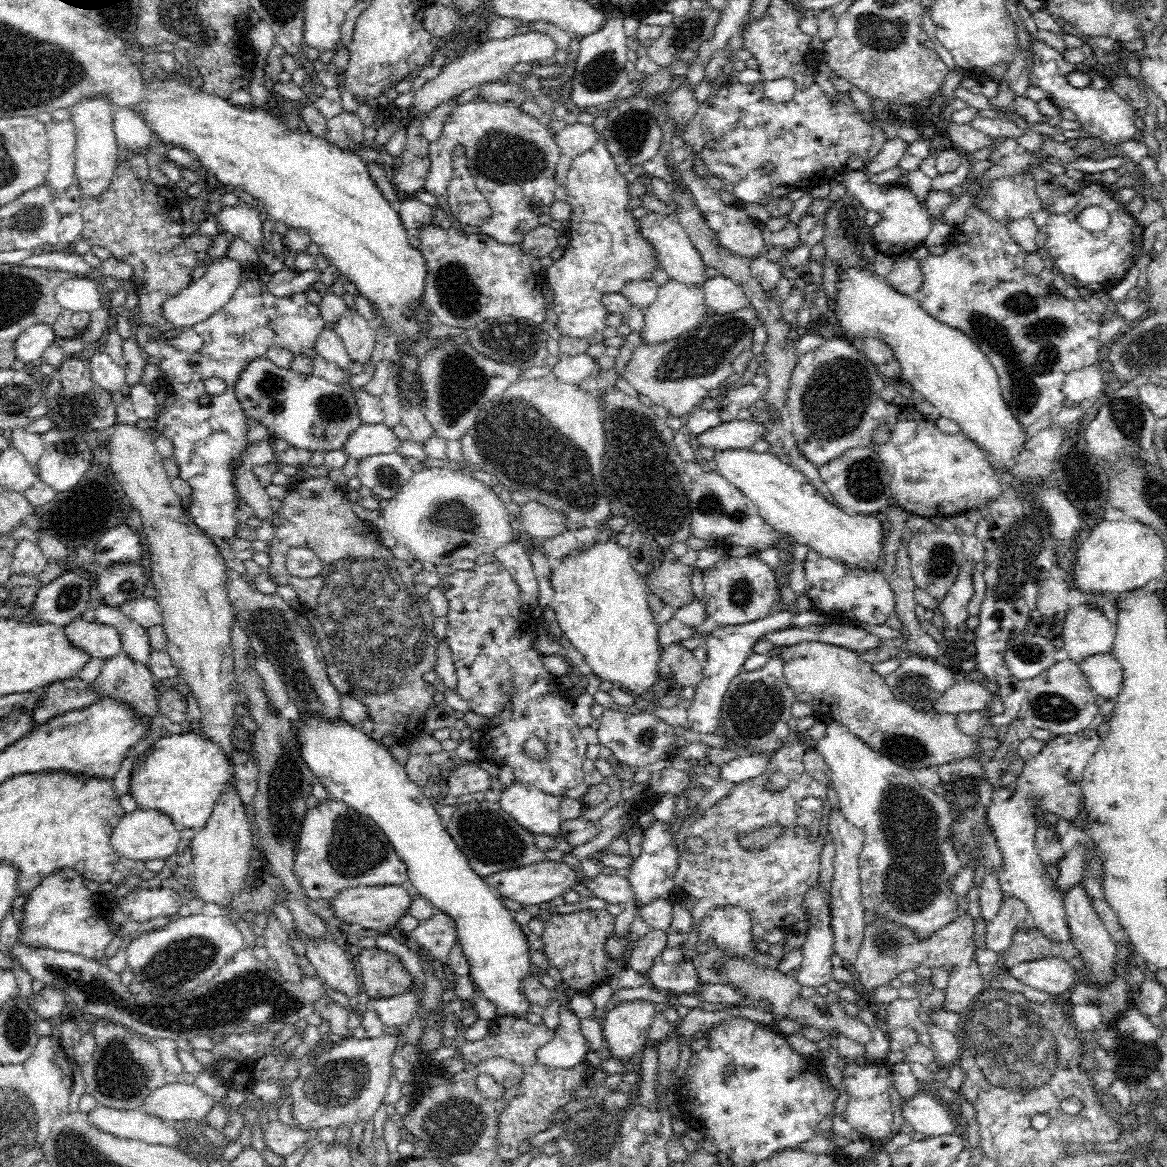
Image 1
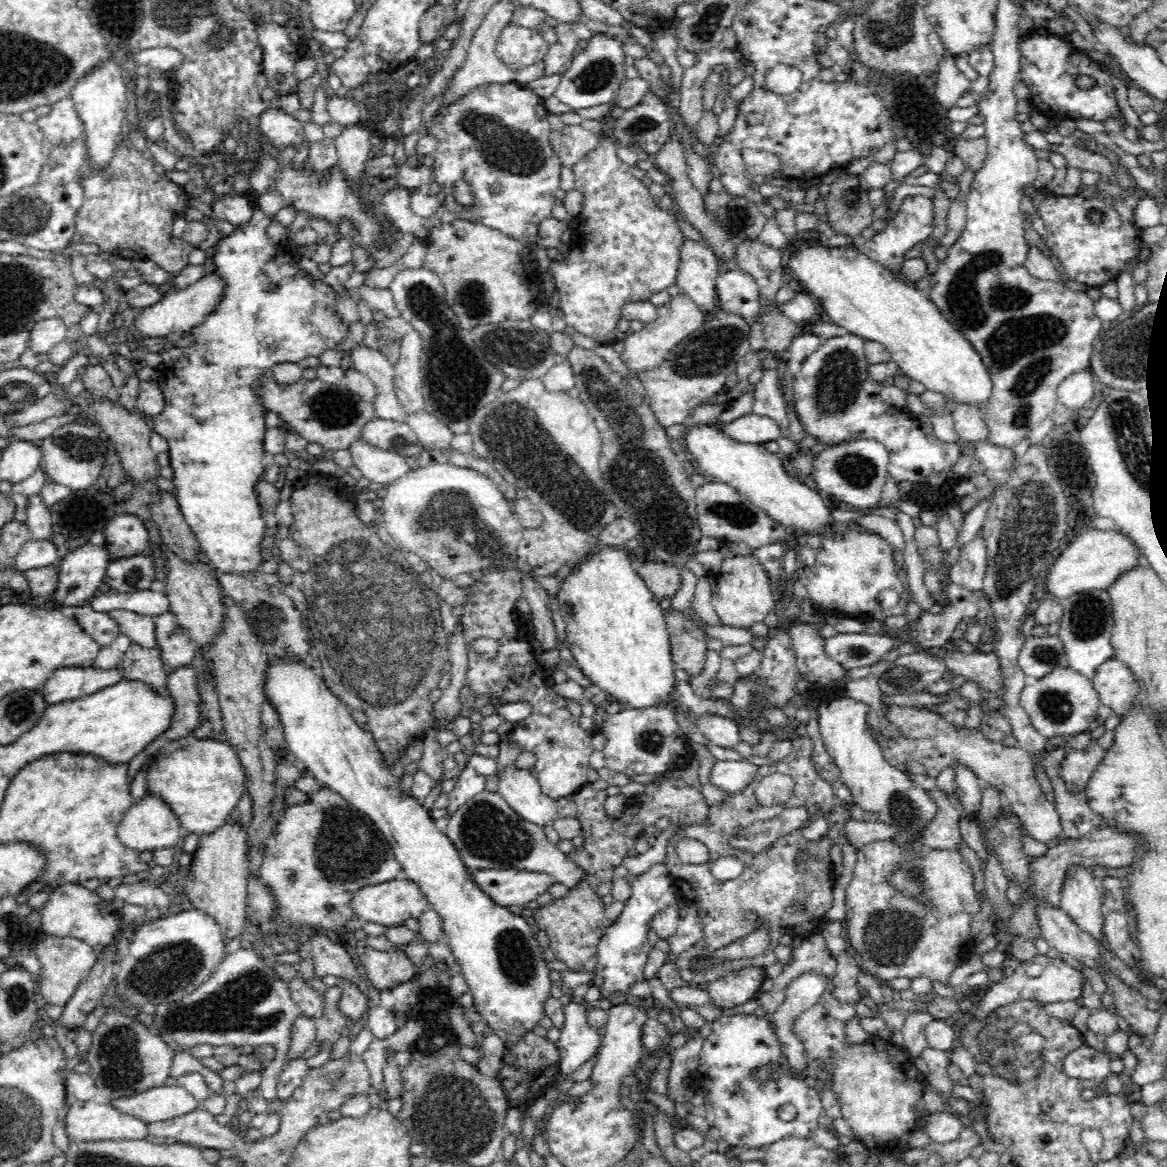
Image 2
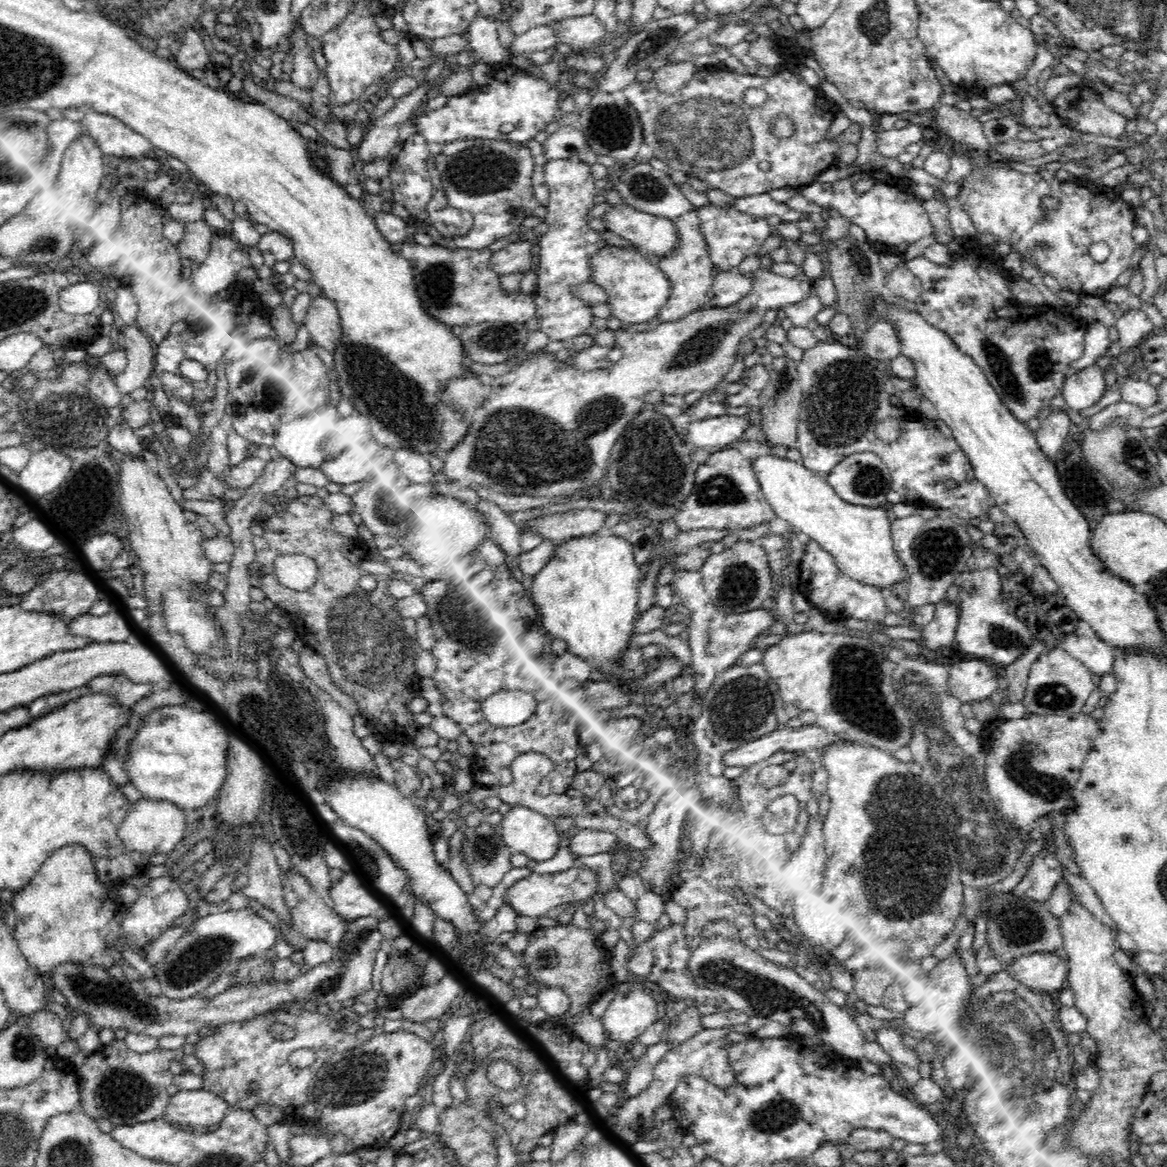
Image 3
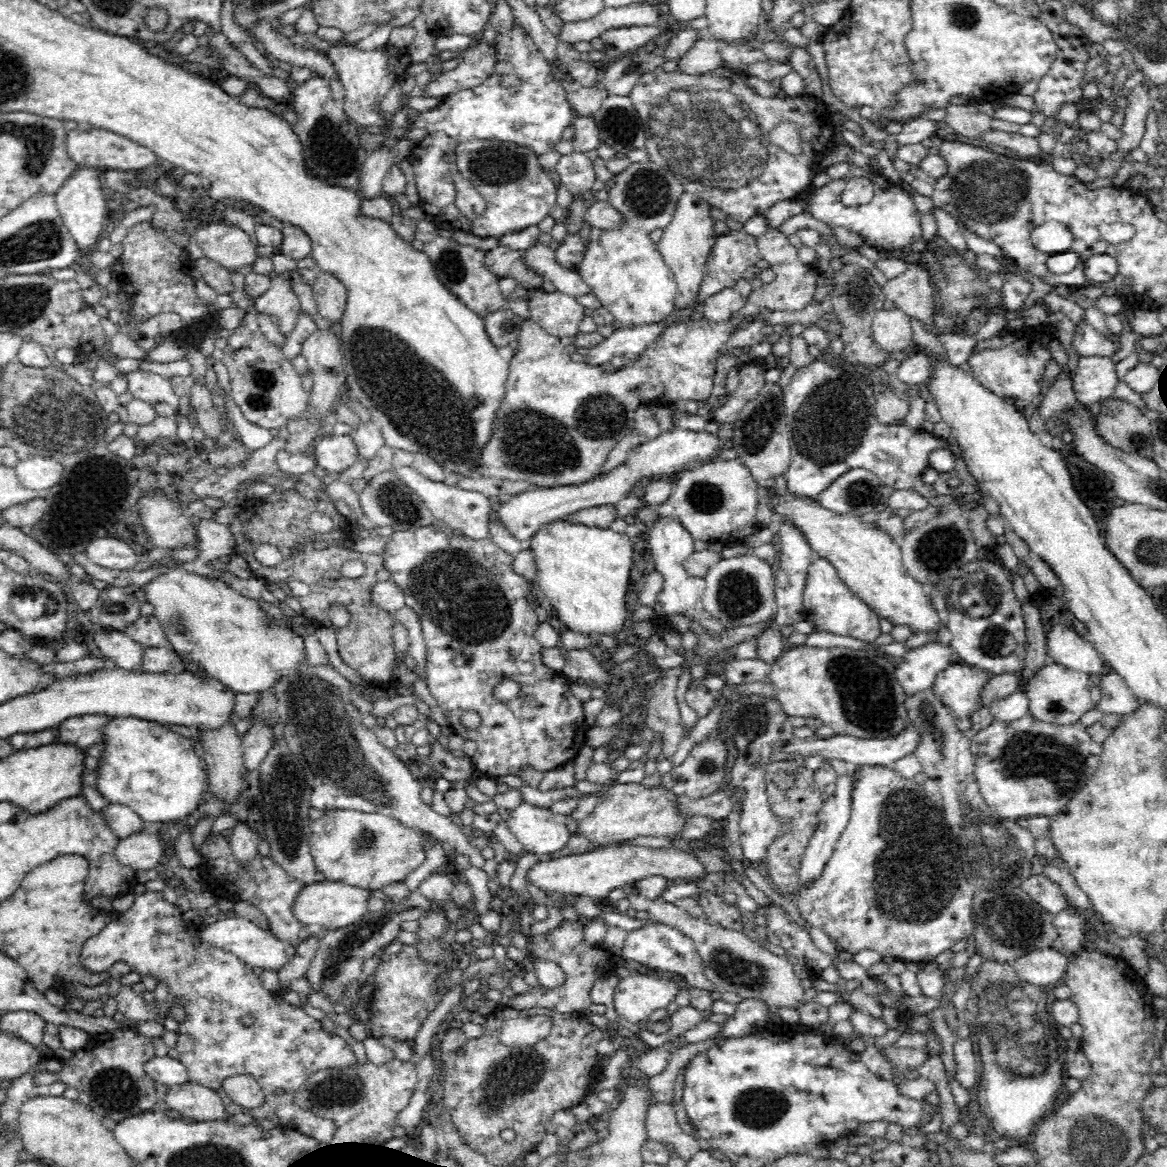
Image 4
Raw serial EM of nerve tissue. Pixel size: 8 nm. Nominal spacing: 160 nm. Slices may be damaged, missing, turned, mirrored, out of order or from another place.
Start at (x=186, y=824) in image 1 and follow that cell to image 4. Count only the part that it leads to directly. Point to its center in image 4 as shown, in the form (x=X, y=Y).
(x=143, y=765)

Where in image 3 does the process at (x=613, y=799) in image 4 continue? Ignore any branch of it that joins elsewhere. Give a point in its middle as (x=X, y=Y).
(x=585, y=843)

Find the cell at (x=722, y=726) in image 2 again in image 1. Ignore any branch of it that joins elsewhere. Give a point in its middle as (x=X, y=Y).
(x=728, y=647)

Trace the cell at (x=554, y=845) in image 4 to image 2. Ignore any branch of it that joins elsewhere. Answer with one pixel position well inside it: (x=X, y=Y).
(x=520, y=788)

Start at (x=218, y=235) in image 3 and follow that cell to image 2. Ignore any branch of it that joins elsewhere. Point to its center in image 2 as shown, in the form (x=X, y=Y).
(x=182, y=311)

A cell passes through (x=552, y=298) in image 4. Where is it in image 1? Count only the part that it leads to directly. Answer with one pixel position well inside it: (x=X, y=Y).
(x=604, y=249)

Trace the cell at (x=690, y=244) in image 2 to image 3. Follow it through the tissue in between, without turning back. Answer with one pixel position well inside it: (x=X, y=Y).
(x=657, y=235)

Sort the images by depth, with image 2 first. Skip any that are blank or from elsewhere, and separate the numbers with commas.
2, 1, 3, 4

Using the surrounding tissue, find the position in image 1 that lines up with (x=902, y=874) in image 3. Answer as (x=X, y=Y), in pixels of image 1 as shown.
(x=910, y=880)

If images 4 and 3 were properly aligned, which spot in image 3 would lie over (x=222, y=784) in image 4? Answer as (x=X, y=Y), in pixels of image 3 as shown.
(x=238, y=768)

